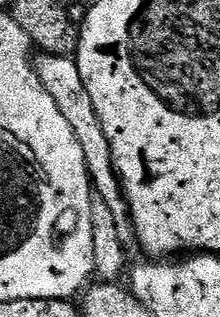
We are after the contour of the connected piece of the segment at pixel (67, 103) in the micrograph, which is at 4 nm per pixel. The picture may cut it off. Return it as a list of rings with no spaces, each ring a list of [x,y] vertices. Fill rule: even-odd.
[[[39,54],[33,60],[34,72],[40,77],[40,85],[48,93],[52,93],[52,101],[60,109],[60,114],[72,125],[72,133],[76,133],[76,141],[80,141],[80,149],[84,152],[84,161],[91,177],[92,187],[97,198],[104,200],[116,219],[120,241],[125,245],[135,242],[134,228],[130,222],[130,209],[126,205],[126,197],[122,194],[122,185],[112,165],[112,149],[108,149],[108,137],[104,137],[104,125],[100,125],[100,117],[96,117],[96,105],[92,105],[92,97],[88,97],[88,89],[84,89],[84,77],[80,77],[77,62],[69,55]]]

